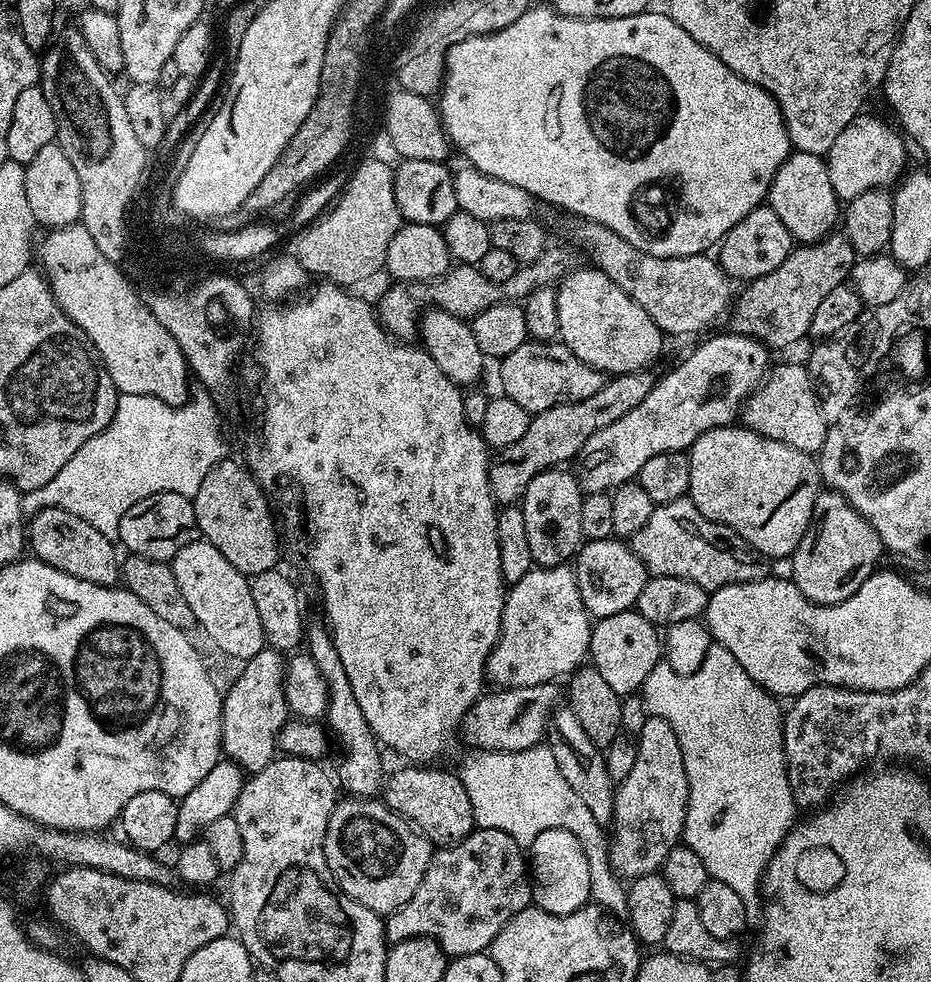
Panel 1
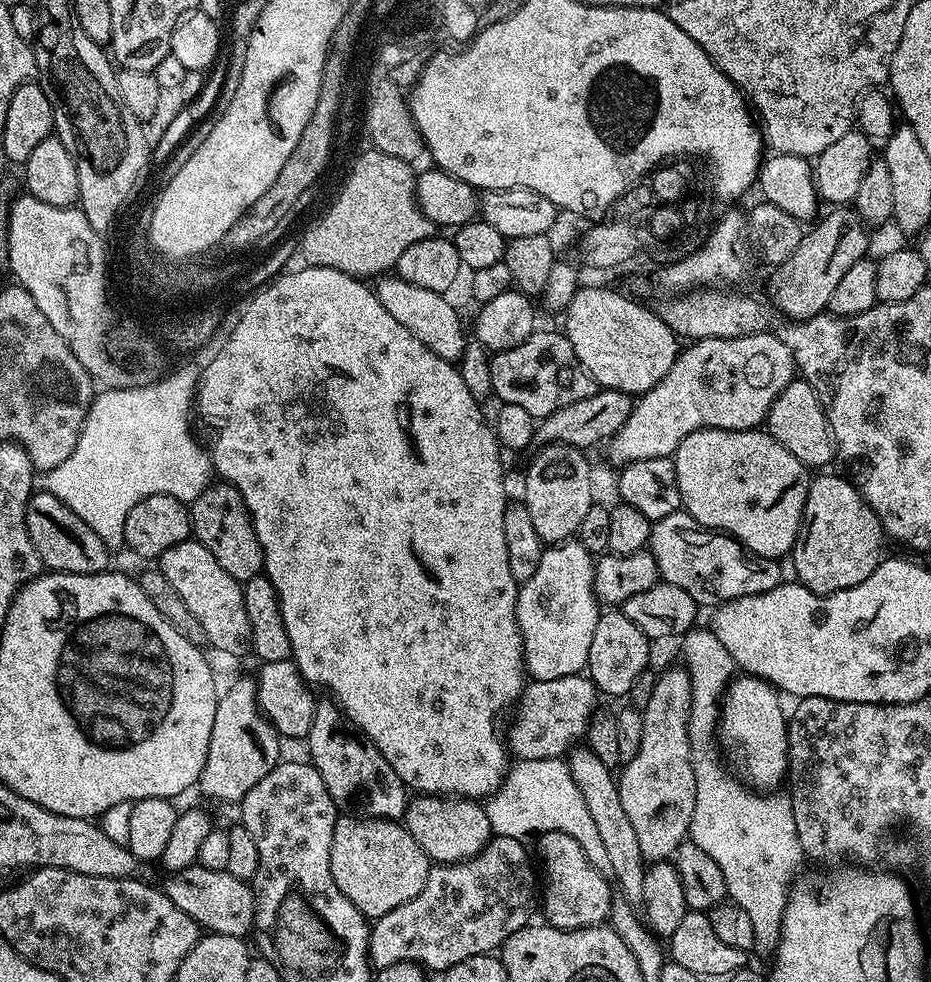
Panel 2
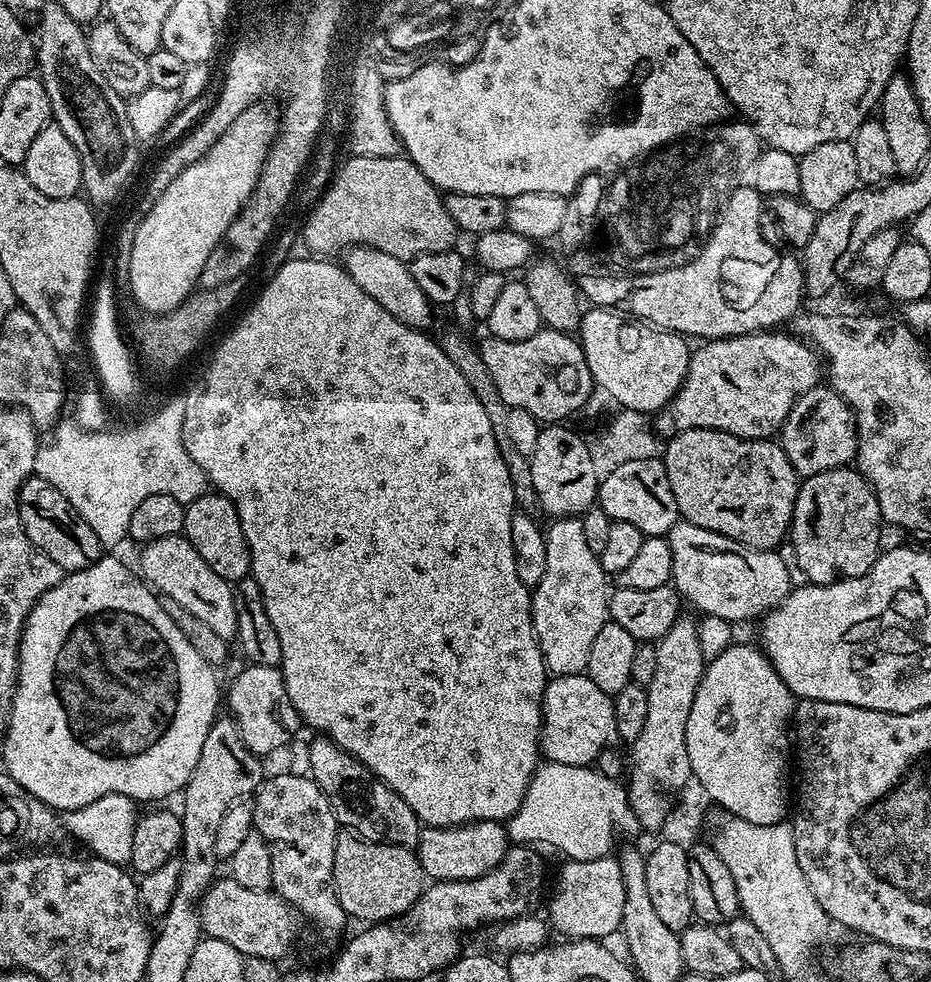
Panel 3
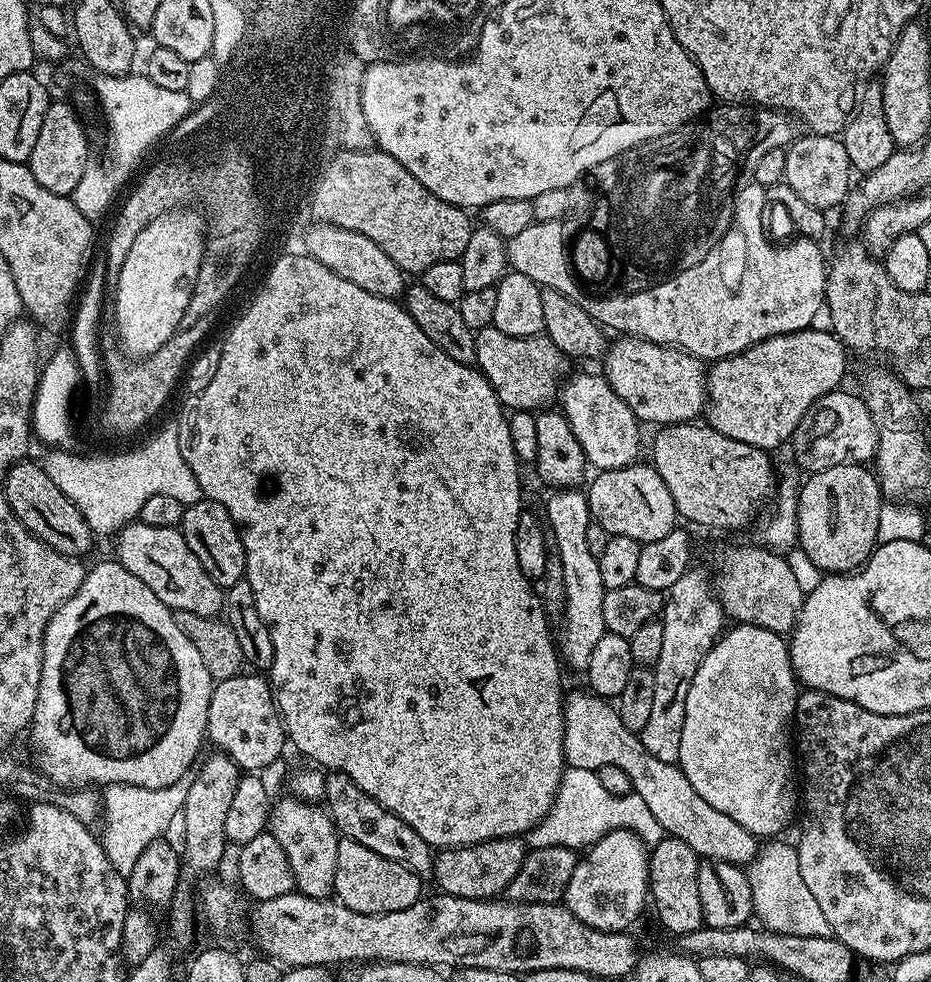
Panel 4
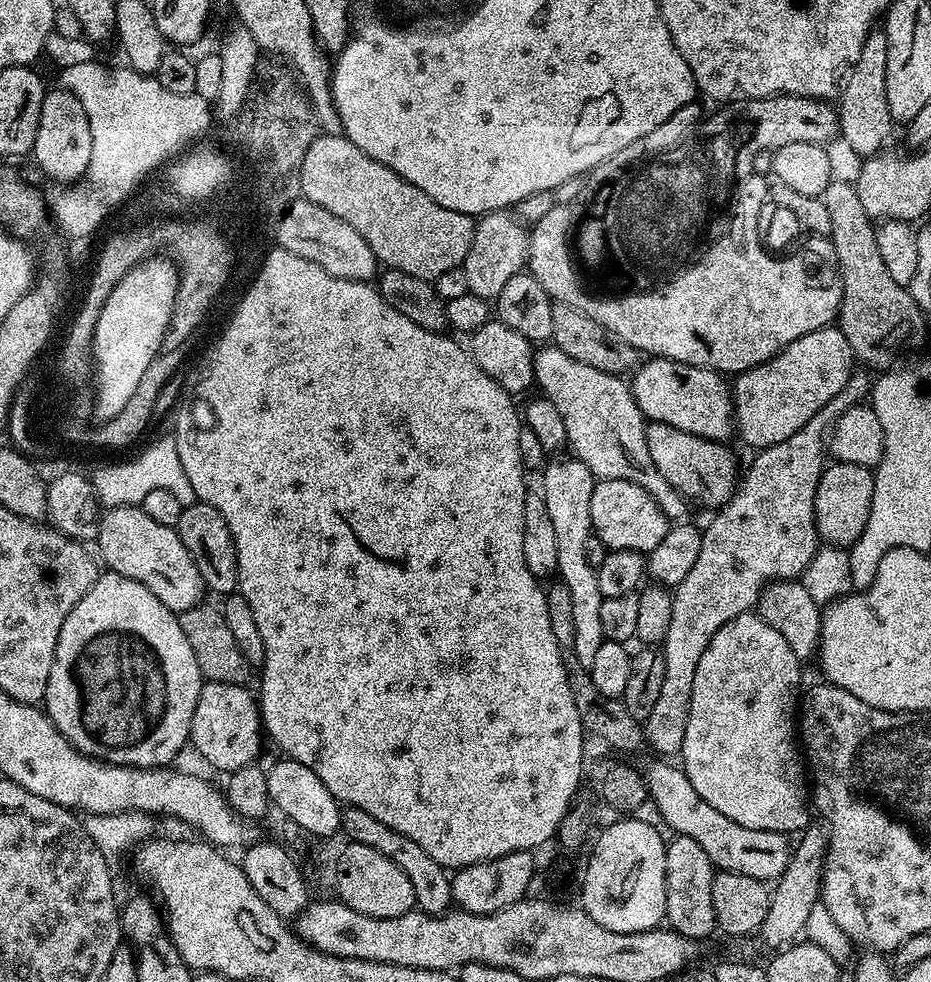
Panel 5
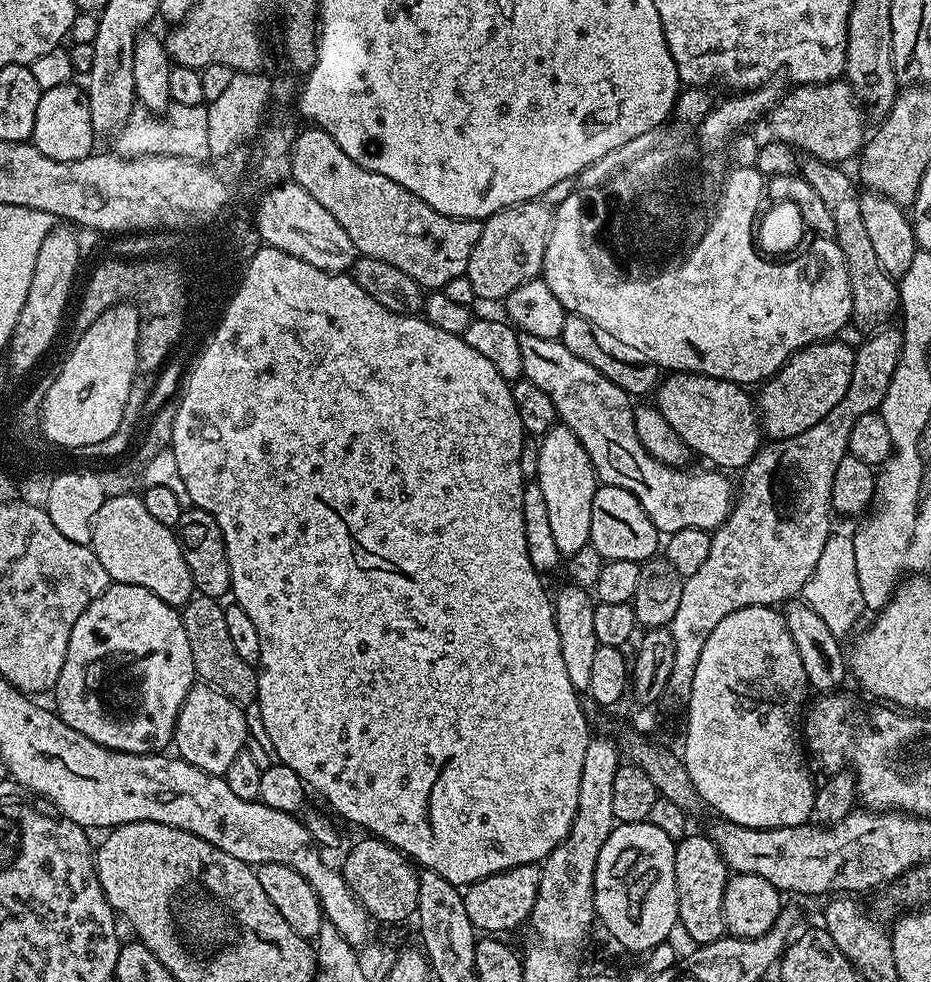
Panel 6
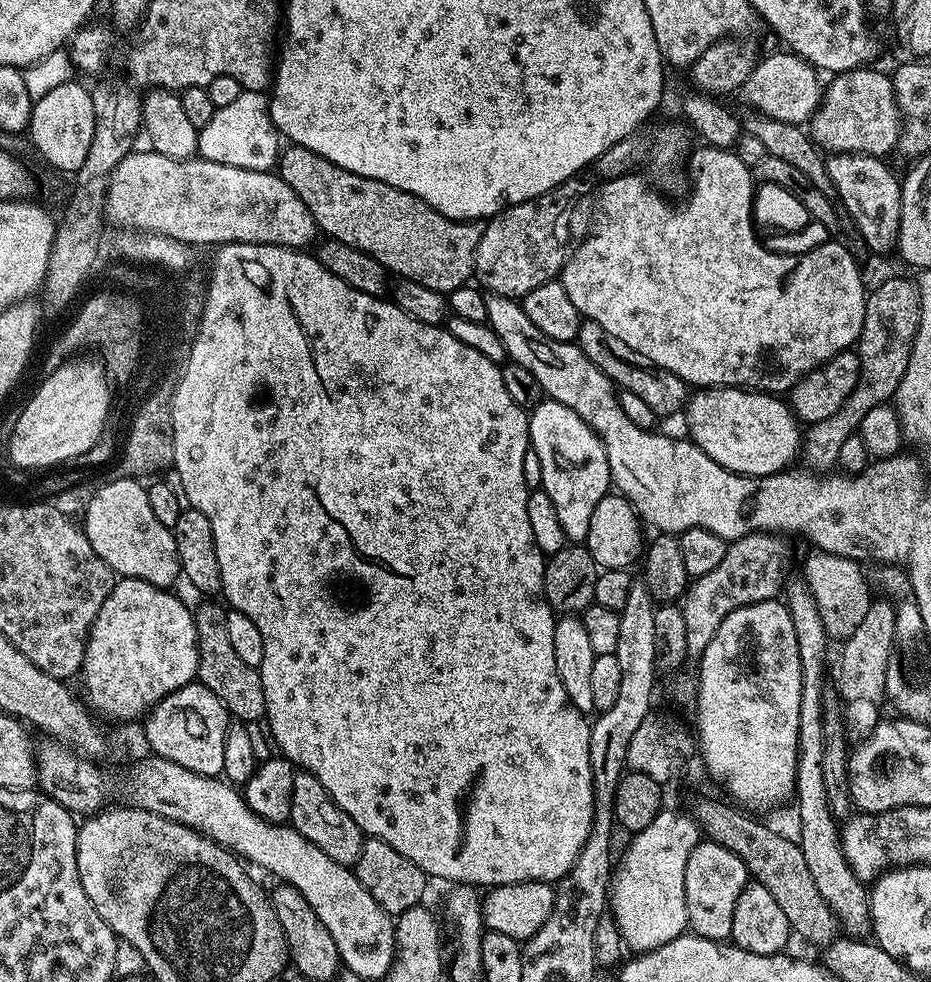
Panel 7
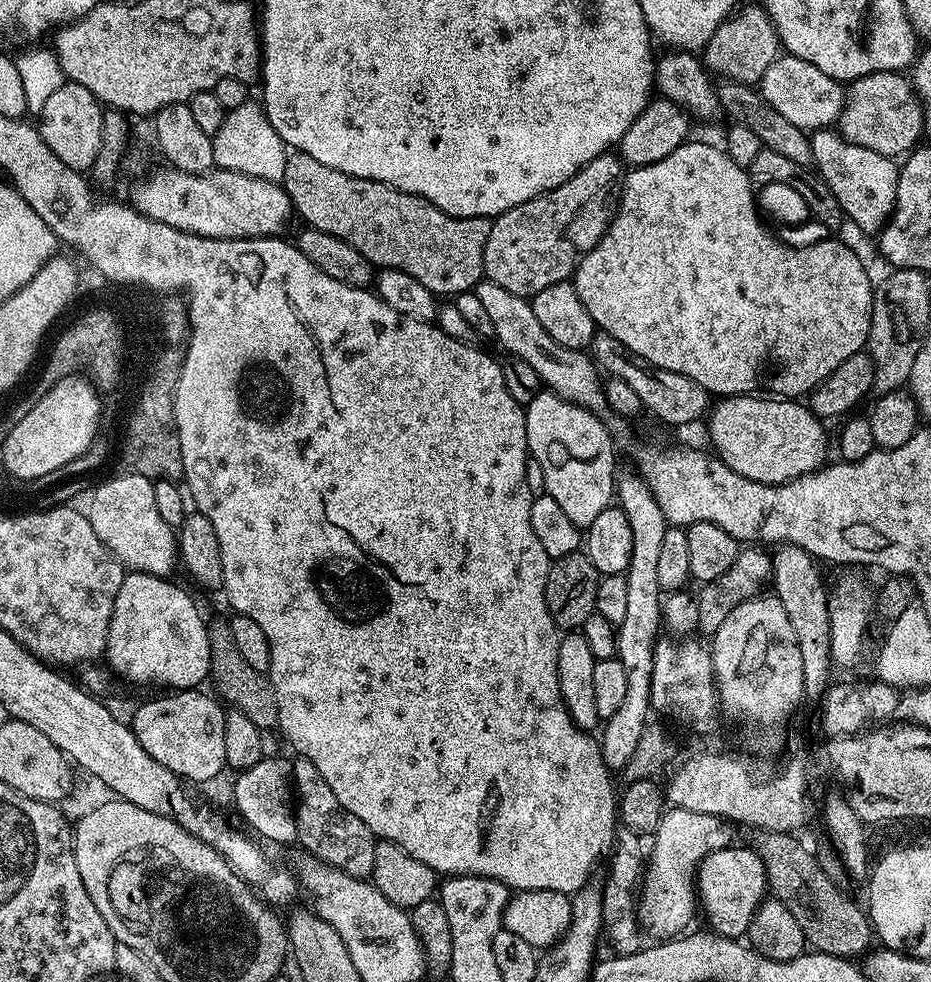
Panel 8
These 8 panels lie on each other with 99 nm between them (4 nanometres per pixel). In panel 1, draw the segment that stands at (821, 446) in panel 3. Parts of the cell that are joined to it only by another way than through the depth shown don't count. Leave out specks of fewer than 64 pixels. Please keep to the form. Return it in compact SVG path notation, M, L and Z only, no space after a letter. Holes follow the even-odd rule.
M803 363L780 364L775 368L776 365L767 373L760 387L744 401L743 427L771 440L786 442L786 446L794 446L794 450L819 453L826 442L826 422L811 374Z

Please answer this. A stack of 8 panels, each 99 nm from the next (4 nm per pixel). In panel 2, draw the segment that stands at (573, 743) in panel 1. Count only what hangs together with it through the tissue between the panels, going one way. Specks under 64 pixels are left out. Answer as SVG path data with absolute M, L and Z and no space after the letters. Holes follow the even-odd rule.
M587 746L573 747L567 753L566 763L582 794L582 802L586 802L586 810L590 810L590 818L594 818L595 828L613 867L612 876L616 884L620 883L619 895L633 906L642 905L642 878L646 861L642 850L638 850L634 825L630 823L630 818L626 818L626 809L622 807L620 786L613 769L603 765Z

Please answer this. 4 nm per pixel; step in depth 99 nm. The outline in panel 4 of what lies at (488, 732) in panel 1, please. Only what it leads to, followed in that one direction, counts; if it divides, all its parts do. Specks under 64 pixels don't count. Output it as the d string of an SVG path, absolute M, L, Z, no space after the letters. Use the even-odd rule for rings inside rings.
M588 690L583 691L569 691L564 702L564 758L567 767L596 773L602 766L618 766L618 770L623 770L630 777L633 793L642 796L667 835L682 838L682 842L686 842L686 846L690 846L690 850L694 850L696 855L704 860L730 862L741 866L751 864L762 847L761 841L754 834L750 834L746 826L738 826L734 818L722 814L722 810L714 810L714 806L710 806L710 802L706 802L706 798L702 798L702 794L698 794L698 790L690 786L690 778L686 778L679 763L671 764L662 762L662 758L654 758L654 754L650 754L646 746L642 746L639 735L622 726L622 718L618 718L615 707L605 697Z

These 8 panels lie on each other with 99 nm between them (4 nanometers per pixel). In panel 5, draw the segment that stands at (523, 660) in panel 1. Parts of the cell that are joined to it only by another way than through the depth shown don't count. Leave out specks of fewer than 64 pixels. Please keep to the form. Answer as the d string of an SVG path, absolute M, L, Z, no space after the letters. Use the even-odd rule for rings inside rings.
M556 460L543 469L544 488L542 495L546 502L546 510L550 510L550 519L554 525L556 540L558 541L558 566L556 571L559 579L570 590L570 599L574 608L574 649L582 666L588 669L594 662L594 653L598 646L602 646L602 617L598 610L602 610L604 596L598 590L596 570L586 562L586 538L593 535L590 522L590 494L594 477L592 471L582 461Z

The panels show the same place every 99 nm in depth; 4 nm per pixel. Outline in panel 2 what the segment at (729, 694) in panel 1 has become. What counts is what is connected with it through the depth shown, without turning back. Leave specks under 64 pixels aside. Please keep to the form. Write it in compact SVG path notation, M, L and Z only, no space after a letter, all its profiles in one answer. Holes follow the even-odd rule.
M704 630L693 642L692 648L696 652L689 654L686 663L688 677L692 680L692 712L688 716L688 733L696 779L690 838L700 849L706 850L714 862L718 862L722 878L726 878L727 899L746 910L750 926L754 926L755 951L771 957L780 940L782 914L794 884L792 875L802 861L792 799L787 794L761 794L745 786L735 775L732 777L724 773L712 749L712 739L715 741L718 736L720 705L724 691L734 679L734 665L726 646L718 642L711 630Z

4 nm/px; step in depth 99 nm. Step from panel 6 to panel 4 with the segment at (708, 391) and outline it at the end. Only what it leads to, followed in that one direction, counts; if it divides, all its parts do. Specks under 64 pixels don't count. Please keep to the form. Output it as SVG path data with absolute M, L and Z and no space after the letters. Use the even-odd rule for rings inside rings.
M621 335L613 344L611 341L602 363L604 363L602 375L610 382L614 394L618 394L618 398L622 398L626 406L630 406L637 421L645 425L646 423L656 424L655 426L687 424L695 421L699 417L696 416L699 412L701 415L705 411L708 398L706 368L697 356L691 356L689 352L674 348L671 344L655 344L649 340L642 340L639 336Z

